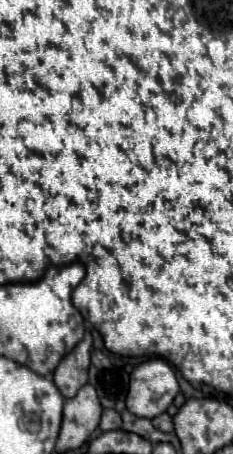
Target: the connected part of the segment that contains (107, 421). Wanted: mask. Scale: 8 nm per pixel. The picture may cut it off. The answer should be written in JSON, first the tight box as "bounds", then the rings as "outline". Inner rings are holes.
{"bounds":[100,409,120,431],"outline":[[[104,409],[102,419],[100,419],[100,429],[102,431],[116,431],[120,427],[120,415],[114,409]]]}

